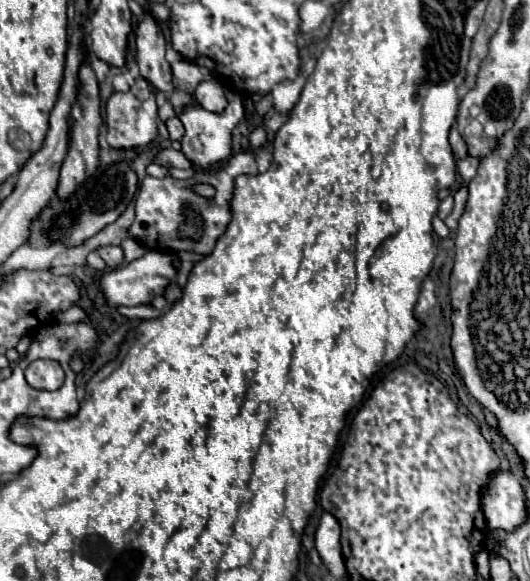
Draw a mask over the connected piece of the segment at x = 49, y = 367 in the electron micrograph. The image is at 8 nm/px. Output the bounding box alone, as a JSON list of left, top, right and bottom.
[27,360,65,390]

